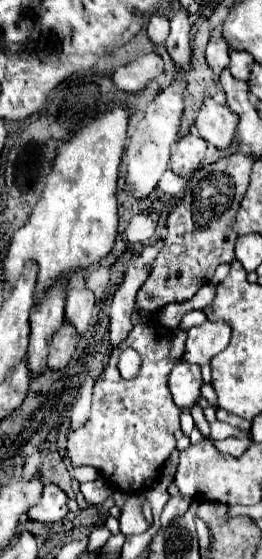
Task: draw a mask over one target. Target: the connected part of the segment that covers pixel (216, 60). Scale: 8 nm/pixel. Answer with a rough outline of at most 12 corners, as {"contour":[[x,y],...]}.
{"contour":[[221,26],[213,30],[205,56],[219,76],[229,66],[229,46]]}

